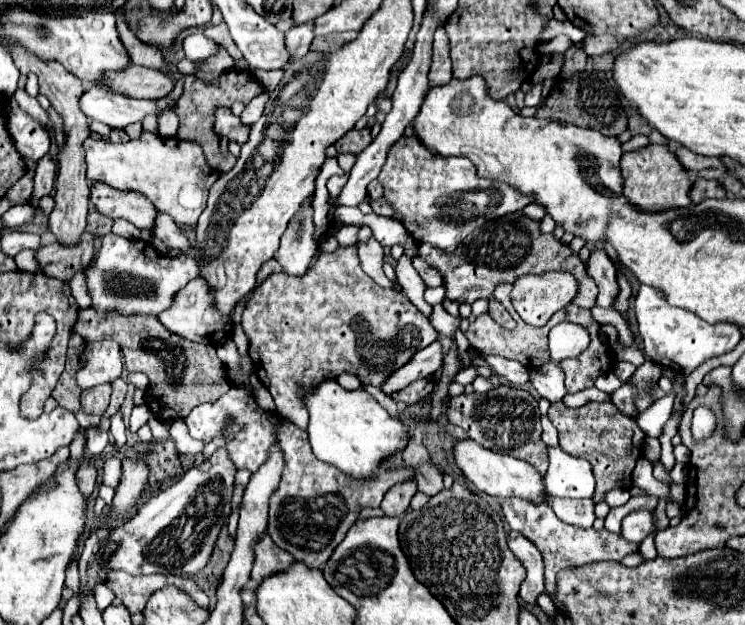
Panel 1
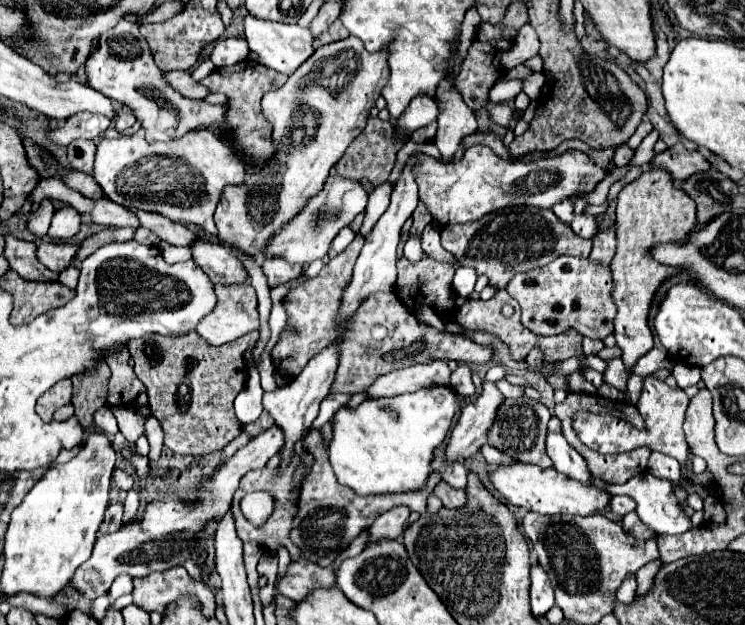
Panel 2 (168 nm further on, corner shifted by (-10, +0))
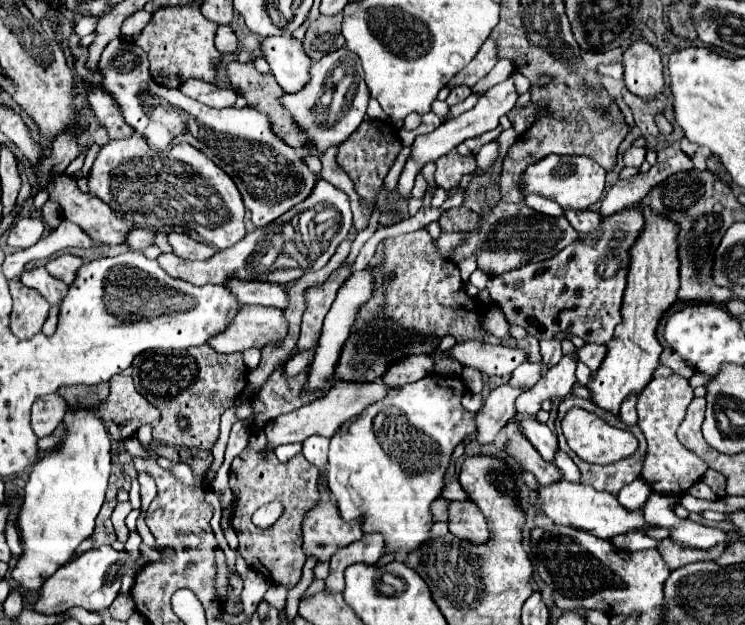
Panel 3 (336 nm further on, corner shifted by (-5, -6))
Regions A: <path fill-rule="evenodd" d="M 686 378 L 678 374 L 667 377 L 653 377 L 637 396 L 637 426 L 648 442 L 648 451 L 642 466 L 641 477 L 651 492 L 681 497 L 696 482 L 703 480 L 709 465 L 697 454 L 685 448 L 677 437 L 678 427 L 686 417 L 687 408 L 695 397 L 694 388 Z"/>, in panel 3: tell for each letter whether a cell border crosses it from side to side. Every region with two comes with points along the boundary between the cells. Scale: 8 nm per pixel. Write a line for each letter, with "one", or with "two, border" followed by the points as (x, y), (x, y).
A: one

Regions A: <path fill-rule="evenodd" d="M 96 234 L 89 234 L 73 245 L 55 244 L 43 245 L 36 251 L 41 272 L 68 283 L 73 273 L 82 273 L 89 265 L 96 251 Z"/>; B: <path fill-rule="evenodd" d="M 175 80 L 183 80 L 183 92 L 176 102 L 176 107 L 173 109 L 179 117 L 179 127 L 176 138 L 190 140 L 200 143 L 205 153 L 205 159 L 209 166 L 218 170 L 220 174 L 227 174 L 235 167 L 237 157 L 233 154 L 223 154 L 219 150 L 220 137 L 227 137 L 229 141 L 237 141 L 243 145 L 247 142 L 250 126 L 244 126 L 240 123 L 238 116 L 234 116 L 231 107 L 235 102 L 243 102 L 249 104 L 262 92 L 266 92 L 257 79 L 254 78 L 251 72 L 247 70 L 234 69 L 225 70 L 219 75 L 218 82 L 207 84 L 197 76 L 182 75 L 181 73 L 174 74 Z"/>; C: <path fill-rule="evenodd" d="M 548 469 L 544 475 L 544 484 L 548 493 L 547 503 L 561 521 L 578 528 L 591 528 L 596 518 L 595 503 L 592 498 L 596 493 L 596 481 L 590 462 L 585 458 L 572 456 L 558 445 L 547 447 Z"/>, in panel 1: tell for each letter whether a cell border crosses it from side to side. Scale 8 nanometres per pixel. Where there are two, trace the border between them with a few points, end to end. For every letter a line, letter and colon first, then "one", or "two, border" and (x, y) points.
A: one
B: two, border (229, 109), (221, 106), (215, 112), (213, 128), (219, 137)
C: two, border (548, 495), (570, 498), (591, 499)

